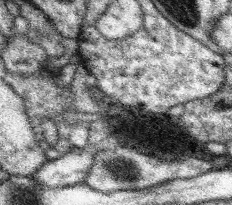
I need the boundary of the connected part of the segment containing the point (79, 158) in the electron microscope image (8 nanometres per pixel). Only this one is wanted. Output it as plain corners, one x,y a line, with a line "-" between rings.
72,149
60,155
60,158
48,160
36,174
33,174
32,179
50,188
84,183
94,157
94,151

